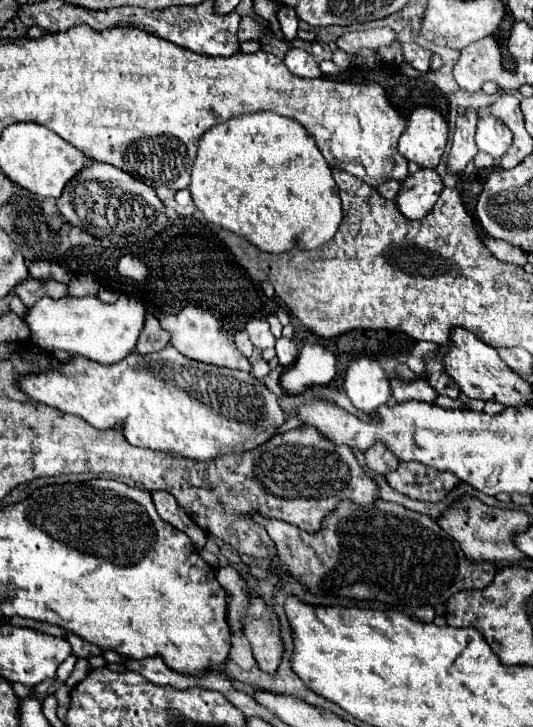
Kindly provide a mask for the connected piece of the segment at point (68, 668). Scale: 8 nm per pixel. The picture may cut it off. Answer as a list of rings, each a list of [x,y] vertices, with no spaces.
[[[72,654],[70,657],[68,657],[68,659],[61,663],[57,669],[57,678],[62,682],[65,682],[65,680],[72,672],[77,659],[78,658],[74,654]]]

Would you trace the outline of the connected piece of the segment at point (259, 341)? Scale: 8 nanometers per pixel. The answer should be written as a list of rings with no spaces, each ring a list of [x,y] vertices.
[[[252,319],[248,325],[246,325],[246,331],[248,331],[248,335],[250,335],[250,341],[254,343],[254,347],[256,349],[270,349],[270,347],[274,347],[274,343],[276,343],[276,339],[274,339],[274,335],[270,333],[270,327],[268,327],[268,323],[264,321],[264,319]]]

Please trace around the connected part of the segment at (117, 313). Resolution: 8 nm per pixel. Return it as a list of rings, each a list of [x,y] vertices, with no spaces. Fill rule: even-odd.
[[[122,295],[116,303],[102,303],[98,297],[62,297],[50,299],[42,297],[26,311],[22,321],[30,329],[28,341],[46,353],[66,351],[70,355],[82,355],[92,361],[110,365],[122,361],[134,351],[140,329],[144,325],[146,307],[142,301]]]

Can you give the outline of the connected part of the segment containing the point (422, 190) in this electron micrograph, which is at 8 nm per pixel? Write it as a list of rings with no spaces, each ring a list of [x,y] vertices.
[[[420,169],[402,181],[396,205],[408,219],[422,219],[436,205],[442,189],[444,183],[436,169]]]

